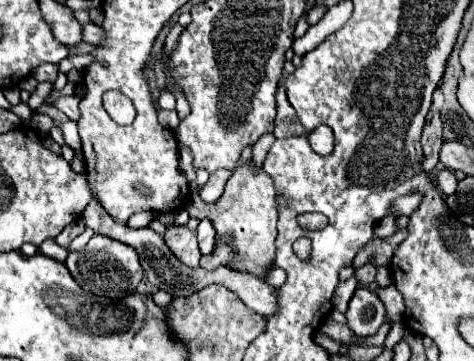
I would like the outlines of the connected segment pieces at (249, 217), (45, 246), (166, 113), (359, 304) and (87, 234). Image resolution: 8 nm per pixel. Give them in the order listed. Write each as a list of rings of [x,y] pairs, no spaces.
[[[251,162],[239,164],[233,170],[231,180],[225,184],[225,192],[213,204],[201,204],[199,196],[185,206],[189,216],[207,218],[215,226],[215,250],[207,256],[201,256],[201,266],[213,270],[217,266],[227,266],[231,270],[249,272],[265,280],[269,268],[273,266],[275,256],[275,238],[277,238],[277,202],[275,202],[275,184],[269,174],[253,174]]]
[[[45,240],[45,242],[39,246],[39,252],[45,254],[47,258],[53,258],[53,260],[59,260],[59,262],[63,262],[63,260],[67,258],[67,250],[61,248],[61,246],[57,246],[55,240]]]
[[[159,108],[157,110],[157,116],[159,116],[159,122],[171,130],[175,130],[179,126],[179,118],[177,118],[177,112],[175,110],[163,110]]]
[[[357,288],[353,298],[349,300],[349,308],[345,312],[347,326],[357,338],[373,336],[379,326],[385,322],[385,308],[377,294],[367,288]]]
[[[85,228],[85,232],[83,234],[79,234],[73,242],[71,242],[71,246],[69,246],[69,252],[75,252],[75,250],[83,250],[85,248],[85,244],[91,240],[91,236],[93,236],[95,232],[91,230],[91,228]]]

